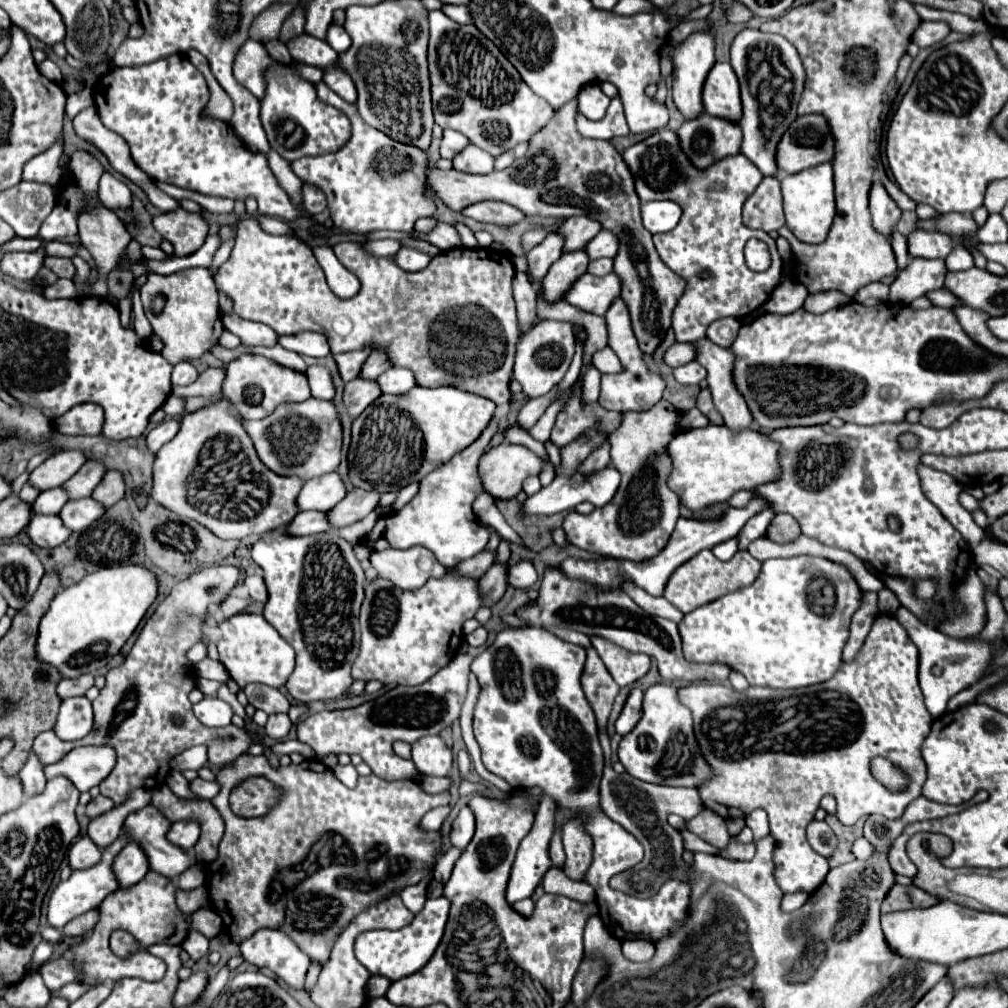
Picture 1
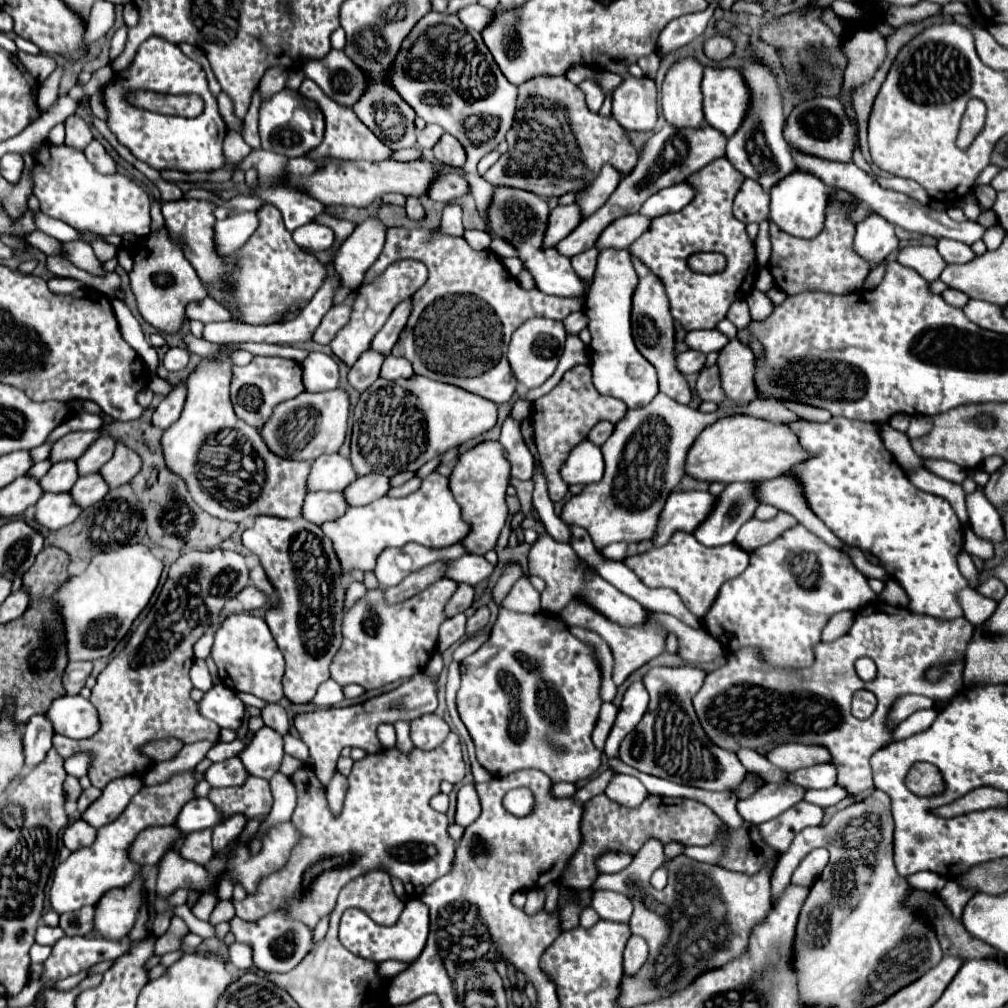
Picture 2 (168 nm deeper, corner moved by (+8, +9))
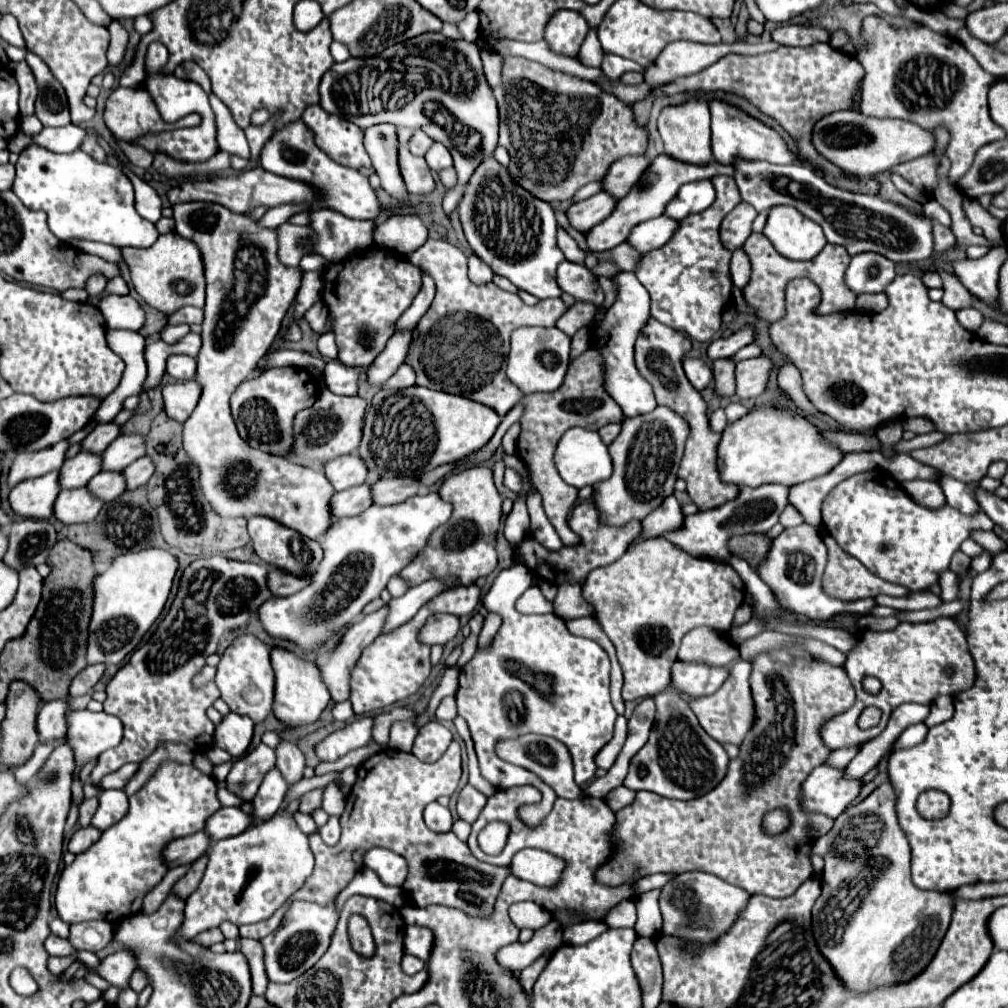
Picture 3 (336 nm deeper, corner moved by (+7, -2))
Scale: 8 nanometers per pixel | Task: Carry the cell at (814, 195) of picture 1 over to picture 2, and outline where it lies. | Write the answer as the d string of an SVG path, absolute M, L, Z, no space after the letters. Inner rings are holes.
M793 172L783 178L777 186L771 188L771 202L769 202L769 220L775 222L783 232L797 236L797 238L815 238L823 230L825 208L827 208L827 190L825 184L807 172Z

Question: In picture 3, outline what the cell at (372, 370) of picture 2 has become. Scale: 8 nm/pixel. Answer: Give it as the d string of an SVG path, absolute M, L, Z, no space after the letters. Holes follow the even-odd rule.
M394 333L394 337L390 337L384 351L366 369L366 381L370 385L384 385L394 375L394 371L404 363L410 337L412 333Z

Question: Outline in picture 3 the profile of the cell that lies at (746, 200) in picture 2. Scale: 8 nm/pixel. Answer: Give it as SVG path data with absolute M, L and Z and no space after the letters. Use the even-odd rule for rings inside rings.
M744 201L738 203L736 209L730 211L730 215L726 215L720 225L722 243L728 249L736 249L736 247L744 245L744 241L752 233L752 223L754 223L756 215L758 215L758 211L752 209L748 203L744 203Z

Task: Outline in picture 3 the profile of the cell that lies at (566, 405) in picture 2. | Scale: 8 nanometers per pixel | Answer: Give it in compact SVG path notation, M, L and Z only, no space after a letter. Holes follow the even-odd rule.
M596 349L584 351L570 365L560 389L556 389L554 393L534 393L530 397L524 397L522 403L524 403L524 415L520 419L522 431L518 437L518 455L522 457L522 461L526 461L530 465L532 483L536 485L538 493L542 495L542 505L544 505L546 517L554 525L562 543L568 547L580 545L580 537L570 531L568 521L566 521L566 517L572 511L574 501L578 497L578 489L566 485L566 481L560 477L556 463L554 463L554 451L556 451L560 437L570 427L598 431L602 425L622 423L622 419L624 419L618 403L614 399L610 399L608 393L602 389L602 357L600 357L600 353Z

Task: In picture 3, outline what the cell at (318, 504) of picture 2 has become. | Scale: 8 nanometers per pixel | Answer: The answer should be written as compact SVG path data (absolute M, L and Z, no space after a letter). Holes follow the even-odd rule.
M370 481L364 485L358 485L354 489L346 489L340 493L334 493L330 499L330 515L332 519L342 519L342 517L354 517L360 515L364 509L372 505L370 501Z

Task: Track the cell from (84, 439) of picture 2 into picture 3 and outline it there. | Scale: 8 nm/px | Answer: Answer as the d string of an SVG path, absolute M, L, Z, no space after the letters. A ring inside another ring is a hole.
M114 423L96 425L96 427L86 435L86 439L82 441L80 449L82 449L82 451L90 451L90 453L100 455L100 453L102 453L118 435L120 435L120 427L114 425Z

